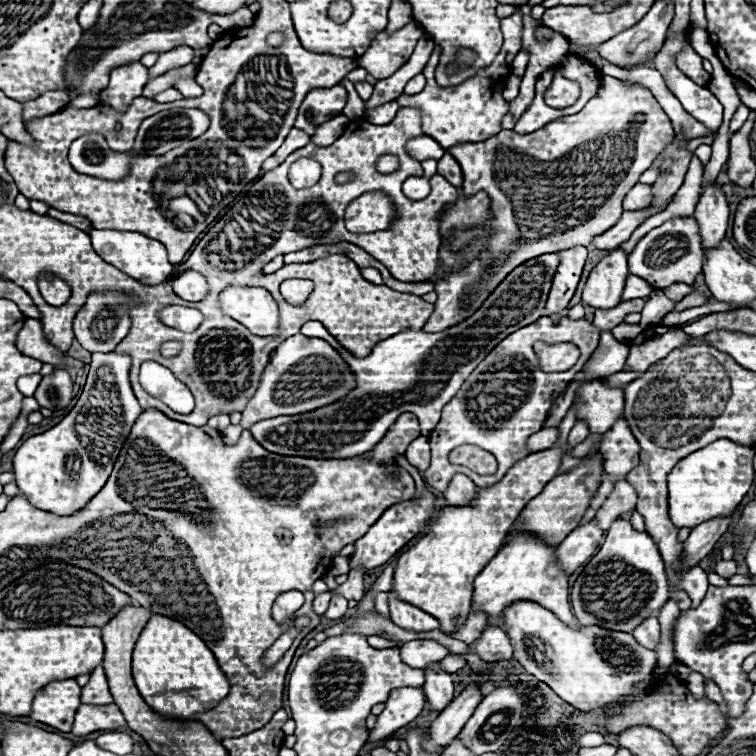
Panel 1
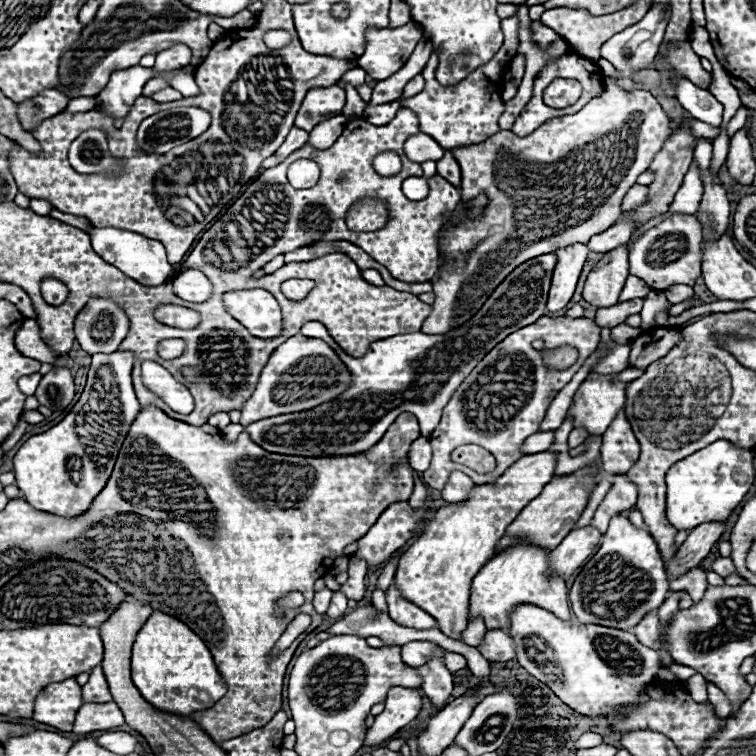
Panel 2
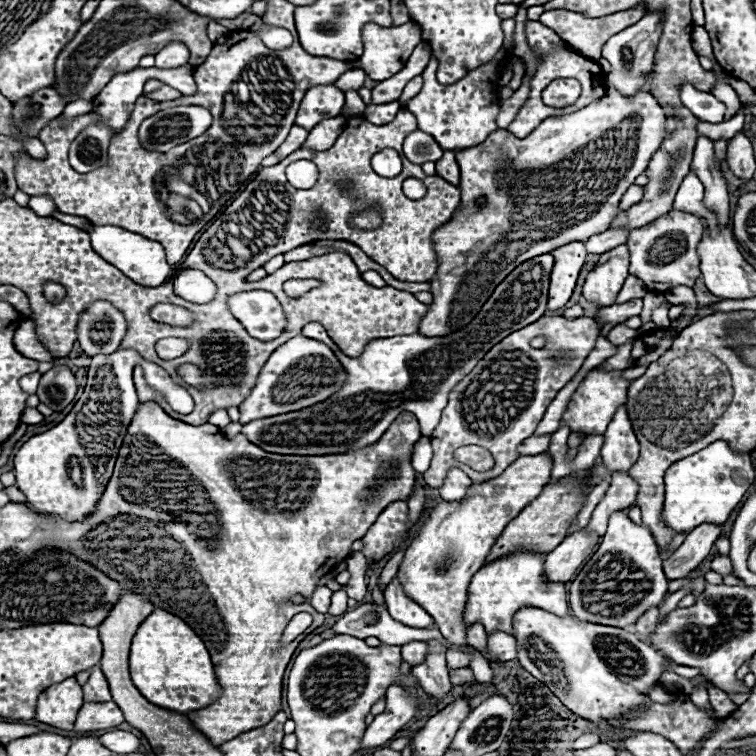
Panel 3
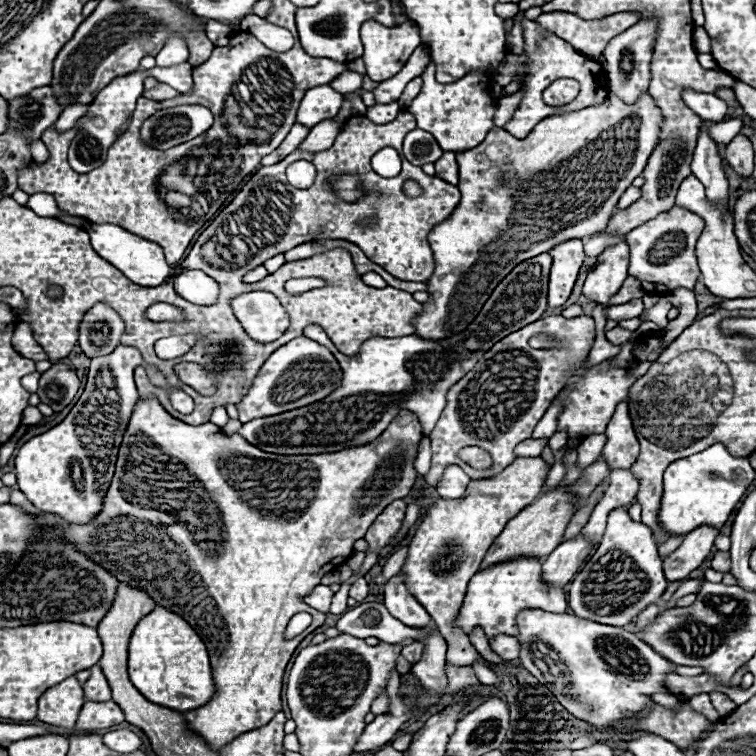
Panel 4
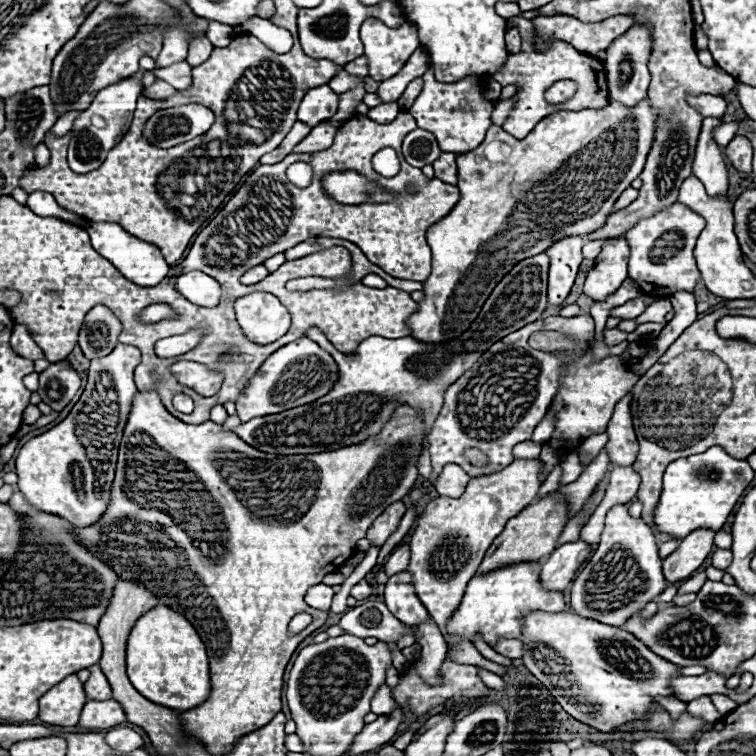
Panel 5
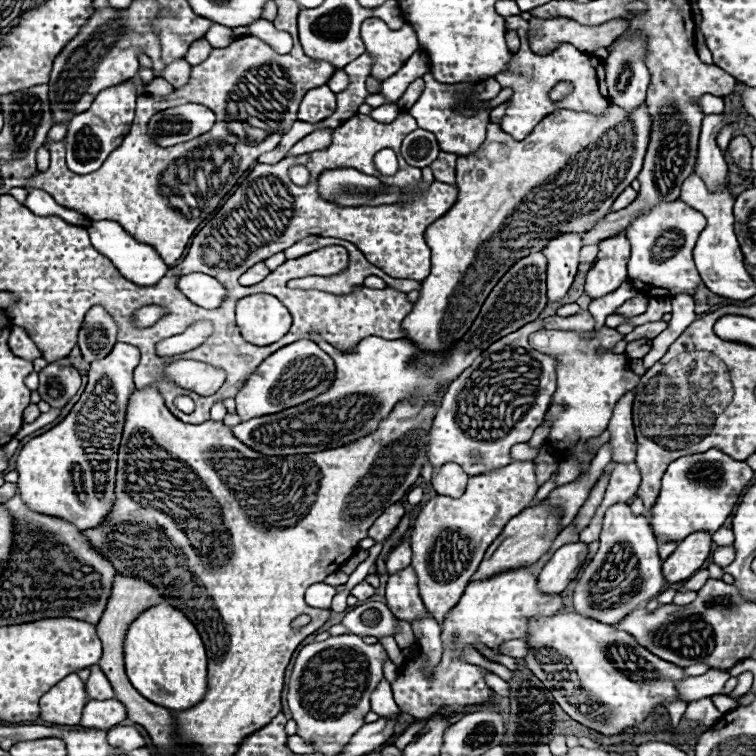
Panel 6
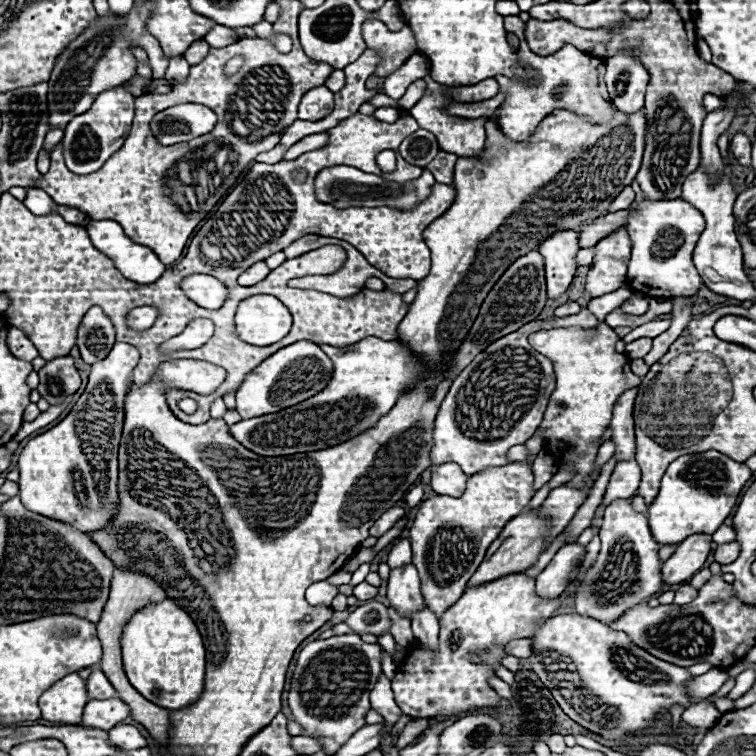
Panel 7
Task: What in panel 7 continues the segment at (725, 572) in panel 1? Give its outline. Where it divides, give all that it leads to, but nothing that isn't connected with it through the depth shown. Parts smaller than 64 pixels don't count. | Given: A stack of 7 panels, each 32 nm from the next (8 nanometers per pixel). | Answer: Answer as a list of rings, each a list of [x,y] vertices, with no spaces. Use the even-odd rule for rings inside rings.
[[[730,542],[730,544],[722,544],[716,548],[714,552],[714,560],[720,564],[720,566],[726,566],[730,562],[734,562],[738,558],[738,544],[736,542]]]

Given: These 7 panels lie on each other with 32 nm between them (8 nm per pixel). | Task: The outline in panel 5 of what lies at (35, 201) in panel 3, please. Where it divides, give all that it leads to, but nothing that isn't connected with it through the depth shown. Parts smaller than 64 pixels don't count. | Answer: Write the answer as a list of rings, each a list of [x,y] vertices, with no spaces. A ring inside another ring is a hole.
[[[32,192],[32,194],[28,196],[26,206],[28,206],[34,214],[38,214],[38,216],[56,216],[56,218],[62,218],[62,220],[69,223],[86,224],[83,217],[72,212],[68,214],[67,210],[62,210],[62,208],[56,204],[54,196],[52,196],[52,194],[46,194],[46,192]]]

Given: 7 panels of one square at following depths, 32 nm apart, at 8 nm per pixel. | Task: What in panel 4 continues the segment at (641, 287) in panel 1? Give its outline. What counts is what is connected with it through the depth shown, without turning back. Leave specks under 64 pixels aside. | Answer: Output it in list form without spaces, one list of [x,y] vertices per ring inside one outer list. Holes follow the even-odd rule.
[[[628,276],[628,280],[624,282],[624,286],[618,290],[618,296],[614,296],[610,300],[608,306],[616,306],[616,304],[624,304],[624,302],[630,302],[634,298],[642,298],[646,292],[642,288],[642,284],[638,280],[634,280],[632,276]]]

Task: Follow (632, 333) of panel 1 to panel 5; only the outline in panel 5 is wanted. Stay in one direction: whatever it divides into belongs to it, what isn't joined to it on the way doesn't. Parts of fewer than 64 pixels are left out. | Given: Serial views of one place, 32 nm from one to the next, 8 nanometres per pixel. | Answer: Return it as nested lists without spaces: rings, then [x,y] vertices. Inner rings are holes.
[[[618,328],[604,330],[604,340],[606,340],[606,344],[610,344],[610,346],[620,344],[622,340],[626,340],[626,336],[628,336],[628,332],[622,332],[622,330],[618,330]]]

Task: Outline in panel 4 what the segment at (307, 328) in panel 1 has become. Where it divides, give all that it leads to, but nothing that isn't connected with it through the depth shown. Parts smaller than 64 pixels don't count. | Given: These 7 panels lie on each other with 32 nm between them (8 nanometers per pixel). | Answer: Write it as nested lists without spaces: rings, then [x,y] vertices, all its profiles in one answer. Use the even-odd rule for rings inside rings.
[[[538,254],[538,256],[518,264],[496,286],[496,290],[492,292],[492,296],[488,298],[488,302],[484,304],[480,314],[474,318],[474,322],[464,332],[454,334],[450,338],[442,338],[442,340],[426,340],[426,338],[420,338],[416,334],[400,336],[400,338],[370,338],[370,340],[366,340],[366,344],[364,344],[364,348],[360,350],[358,356],[344,356],[342,352],[336,350],[332,340],[326,336],[326,332],[318,324],[306,326],[304,328],[304,336],[324,344],[326,348],[330,348],[330,352],[340,362],[342,372],[344,372],[342,386],[338,390],[334,390],[330,396],[326,396],[324,400],[320,400],[316,404],[310,404],[306,408],[290,410],[290,412],[284,412],[284,414],[278,414],[278,416],[266,416],[266,418],[250,420],[250,422],[242,424],[240,434],[250,444],[258,446],[264,452],[272,452],[272,454],[326,454],[326,452],[340,452],[340,450],[362,446],[362,444],[368,444],[370,440],[376,440],[378,434],[382,434],[386,430],[386,426],[394,420],[394,416],[400,410],[406,408],[406,410],[412,410],[420,418],[422,432],[424,432],[424,436],[428,436],[434,430],[434,424],[438,422],[438,416],[440,416],[442,408],[446,406],[446,392],[462,376],[466,376],[466,372],[470,372],[470,368],[474,368],[474,364],[498,340],[502,340],[510,332],[516,332],[516,330],[524,328],[526,324],[532,324],[532,322],[542,318],[542,314],[546,310],[546,292],[548,292],[550,266],[552,266],[552,256],[550,254]]]

